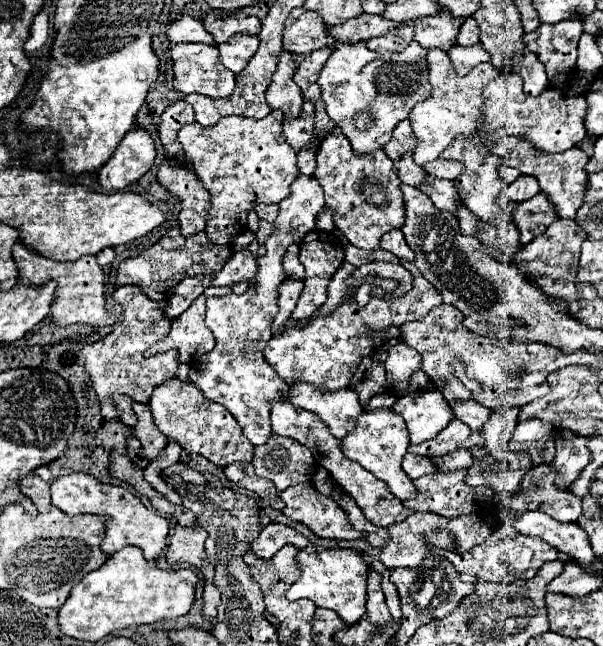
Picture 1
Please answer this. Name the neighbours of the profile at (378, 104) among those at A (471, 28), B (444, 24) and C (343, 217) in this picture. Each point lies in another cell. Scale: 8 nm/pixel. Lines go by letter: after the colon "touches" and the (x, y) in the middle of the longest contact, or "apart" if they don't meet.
A: apart
B: touches (420, 44)
C: touches (360, 154)

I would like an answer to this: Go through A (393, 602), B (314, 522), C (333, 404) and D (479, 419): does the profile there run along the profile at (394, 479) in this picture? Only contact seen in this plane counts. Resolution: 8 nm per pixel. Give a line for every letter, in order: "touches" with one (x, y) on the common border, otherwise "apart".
A: apart
B: apart
C: touches (353, 428)
D: apart

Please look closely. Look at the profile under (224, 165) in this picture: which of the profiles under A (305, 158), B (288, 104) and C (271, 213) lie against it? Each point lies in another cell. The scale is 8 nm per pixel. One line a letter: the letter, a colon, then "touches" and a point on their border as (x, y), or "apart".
A: touches (296, 162)
B: touches (280, 111)
C: touches (265, 204)

